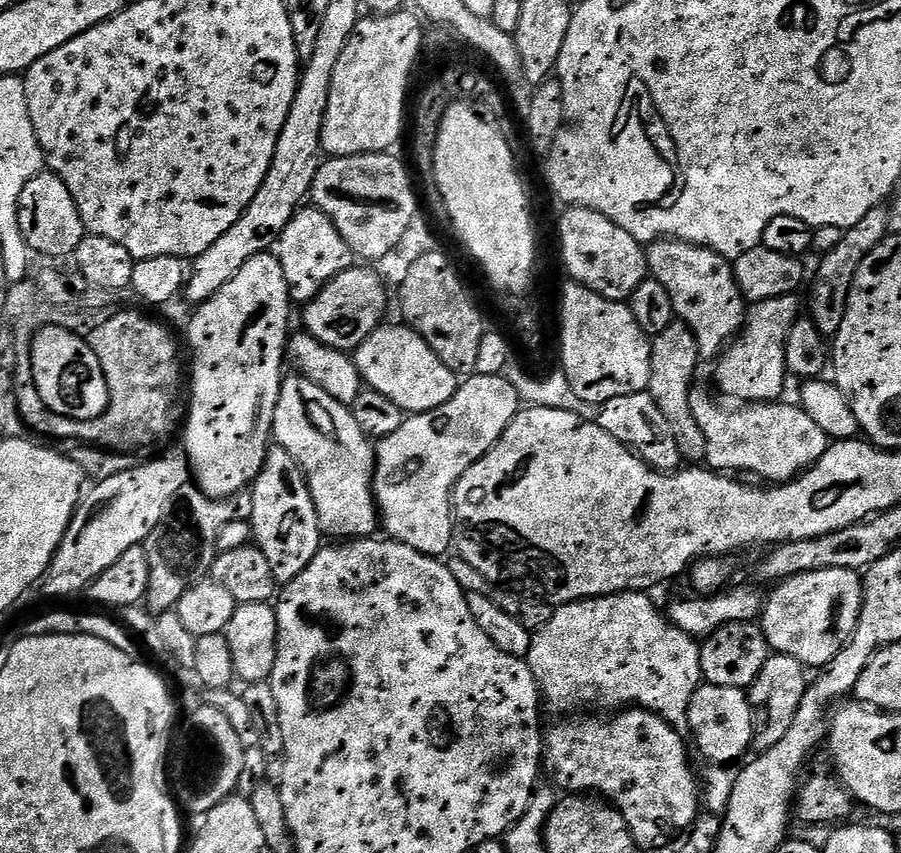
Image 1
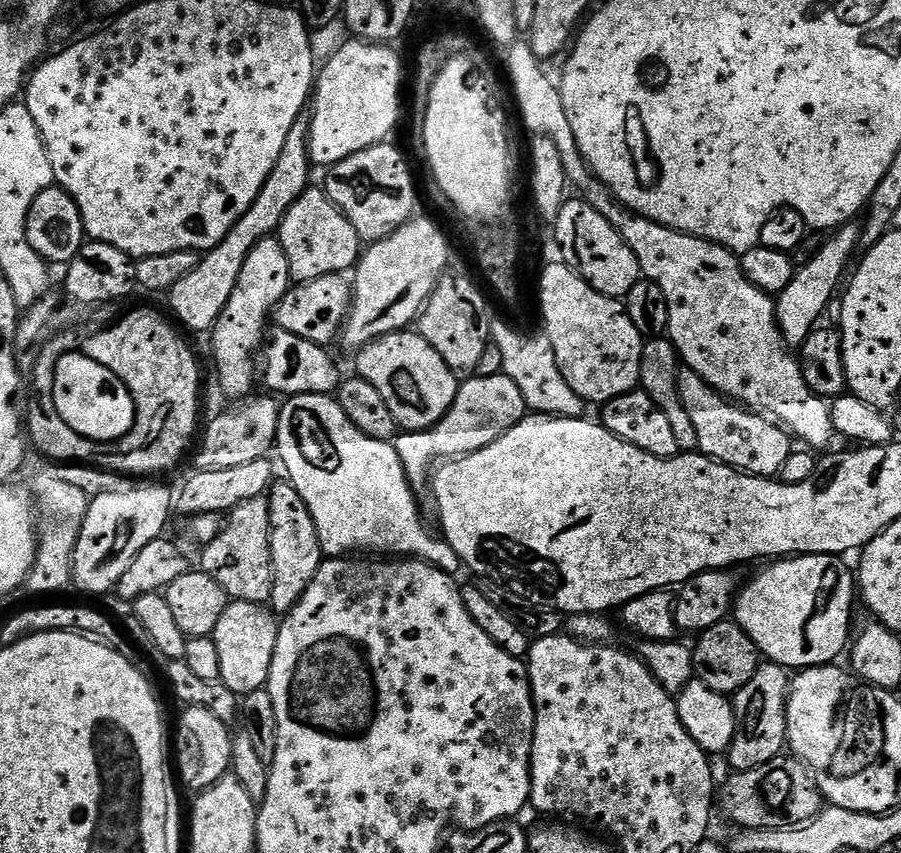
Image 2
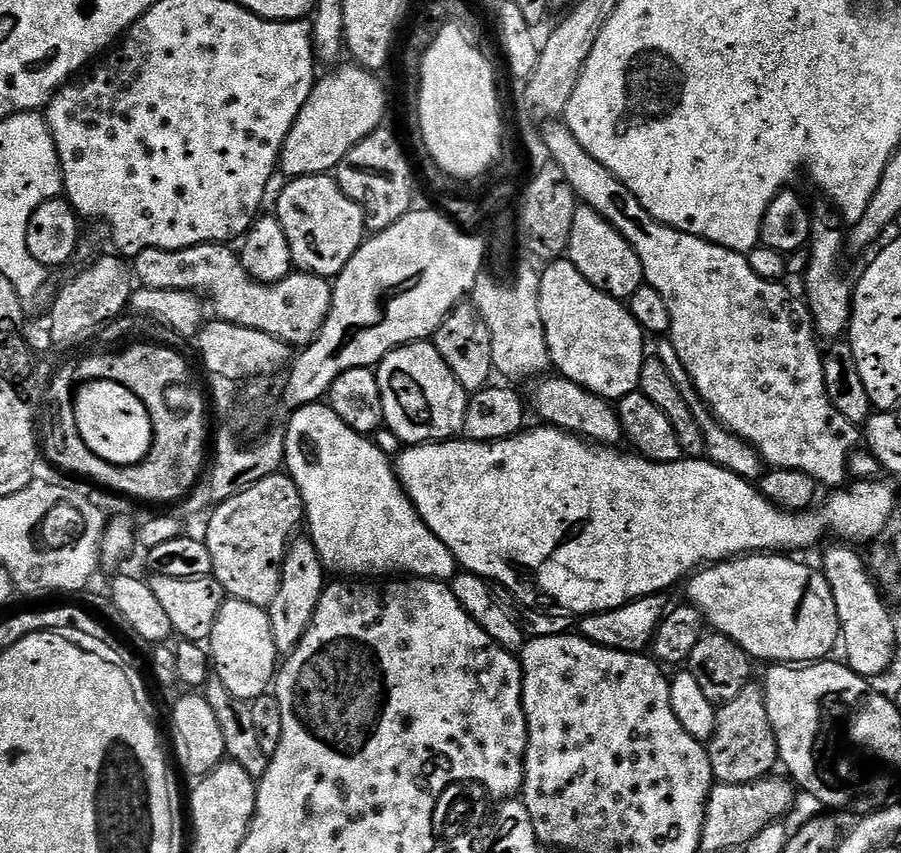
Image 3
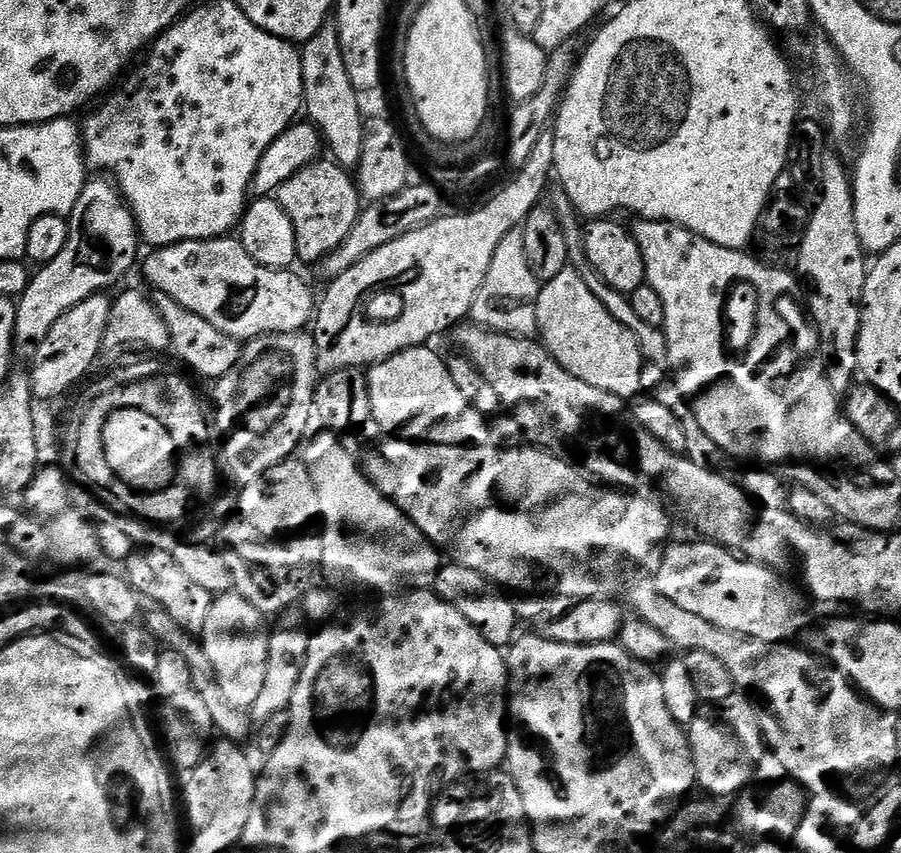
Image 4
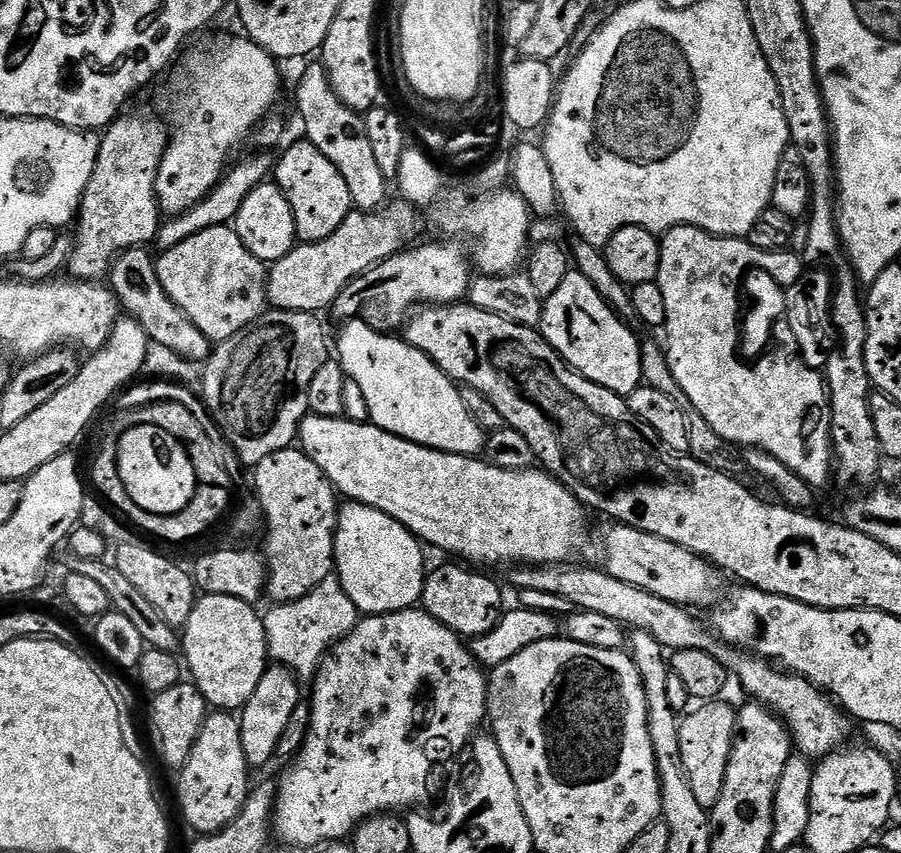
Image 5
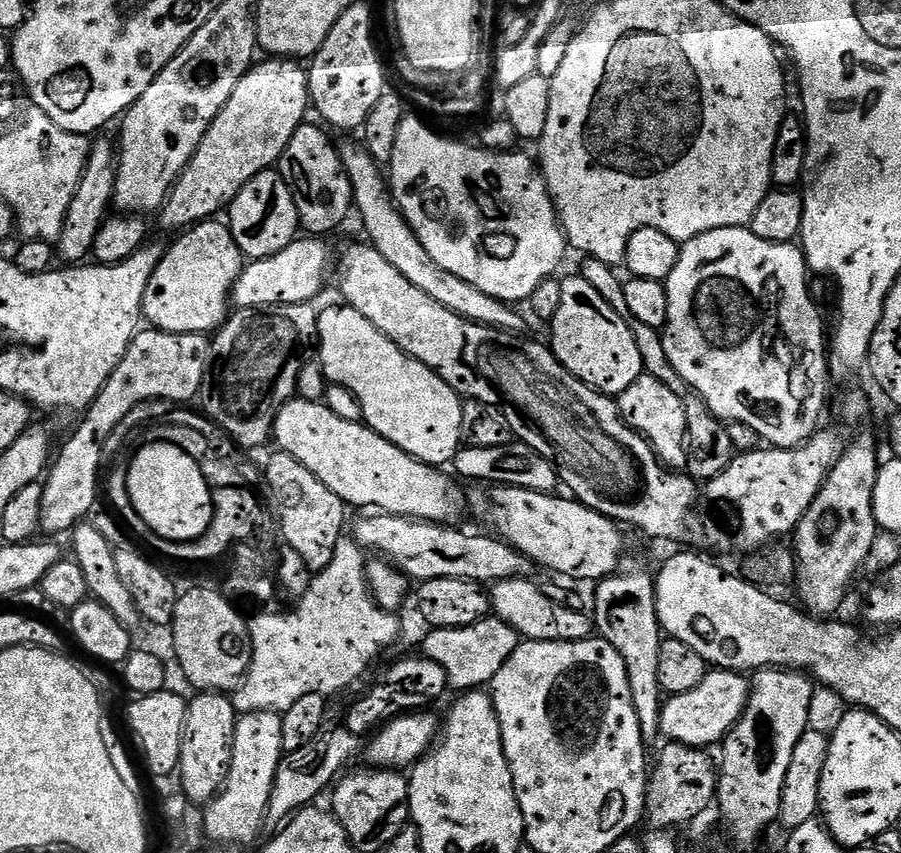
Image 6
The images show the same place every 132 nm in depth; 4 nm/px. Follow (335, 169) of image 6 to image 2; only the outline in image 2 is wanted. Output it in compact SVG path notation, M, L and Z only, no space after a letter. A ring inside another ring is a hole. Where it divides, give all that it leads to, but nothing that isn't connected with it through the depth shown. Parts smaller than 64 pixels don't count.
M310 186L298 198L298 202L286 210L286 218L280 223L278 239L282 250L286 250L290 274L296 282L347 273L347 268L348 271L355 269L362 255L358 230L354 230L344 211L320 186Z

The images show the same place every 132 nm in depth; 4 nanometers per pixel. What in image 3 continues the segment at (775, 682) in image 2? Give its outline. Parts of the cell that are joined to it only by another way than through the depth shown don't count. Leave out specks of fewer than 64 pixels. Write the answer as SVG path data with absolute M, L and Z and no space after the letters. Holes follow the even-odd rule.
M749 686L743 688L738 695L729 700L723 701L716 709L716 729L713 730L710 739L706 744L712 775L722 784L745 784L761 780L763 776L777 767L778 753L776 751L776 739L774 730L770 726L770 718L766 714L766 702L764 693L759 687Z

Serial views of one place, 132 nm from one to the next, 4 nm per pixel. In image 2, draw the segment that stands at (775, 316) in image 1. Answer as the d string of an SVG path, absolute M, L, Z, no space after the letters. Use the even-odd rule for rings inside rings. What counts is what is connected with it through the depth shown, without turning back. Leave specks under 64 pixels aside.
M849 222L835 229L829 235L832 237L804 265L801 263L797 267L790 286L786 286L786 290L782 290L775 297L776 321L789 349L799 349L800 345L806 342L812 329L821 323L820 315L827 310L828 303L832 299L834 299L833 301L837 299L838 293L845 283L846 273L853 263L852 255L860 248L861 231L861 225L856 222ZM848 263L850 263L849 268ZM844 271L846 271L845 276Z

